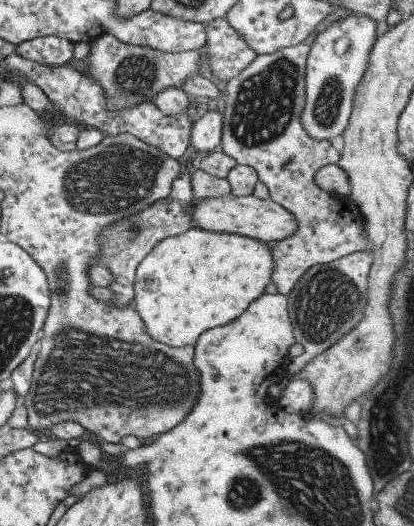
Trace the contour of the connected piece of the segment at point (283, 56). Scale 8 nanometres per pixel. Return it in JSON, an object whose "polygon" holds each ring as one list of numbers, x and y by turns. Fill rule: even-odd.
{"polygon":[[298,43,276,52,255,57,233,77,227,80,224,93,224,113,221,126,222,152,233,158,238,165,248,165,257,172,257,180,268,189,269,199,283,206,297,220,297,231,284,240,270,244,273,256,271,282,278,293,287,295,296,281,311,266,326,264,356,251,371,248,364,239,362,220,350,206,350,202,324,192,314,184,313,174,324,165,337,164,338,154,329,140,311,139,301,123,301,112,305,103,305,60,310,47]]}

